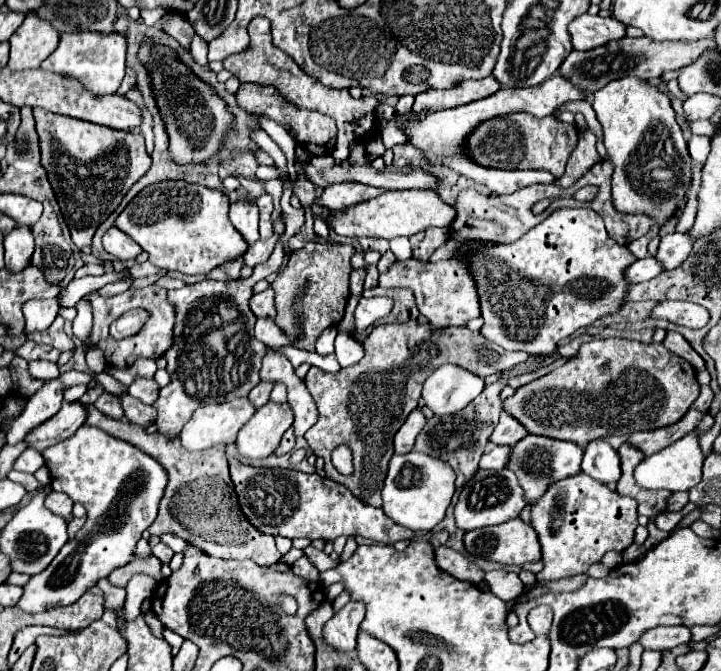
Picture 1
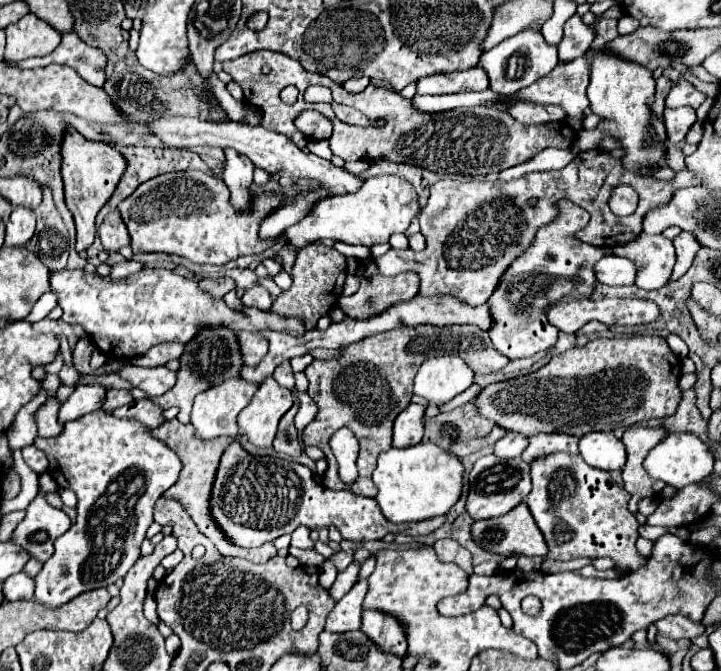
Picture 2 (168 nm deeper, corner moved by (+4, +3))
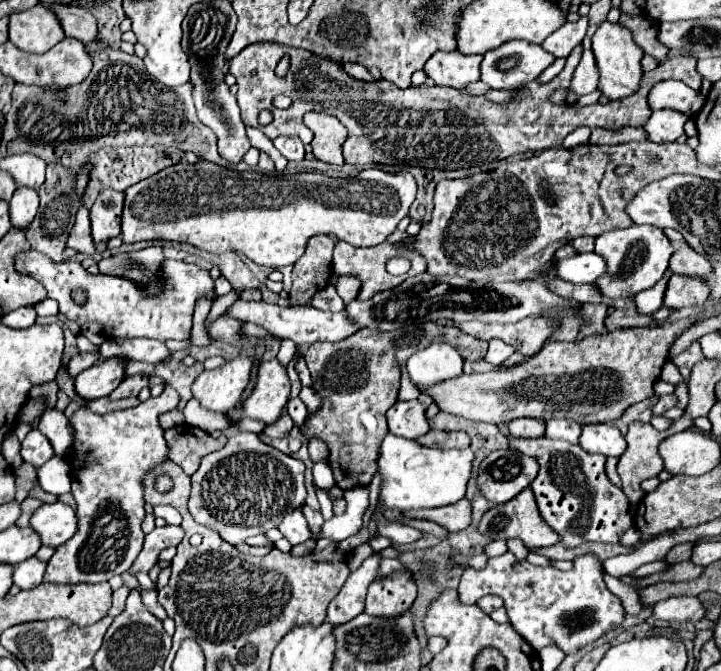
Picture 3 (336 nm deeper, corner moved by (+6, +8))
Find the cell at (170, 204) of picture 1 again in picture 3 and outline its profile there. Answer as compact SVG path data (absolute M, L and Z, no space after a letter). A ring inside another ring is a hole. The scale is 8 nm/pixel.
M181 161L177 165L171 165L163 171L159 171L157 175L151 175L149 179L129 187L125 191L125 207L123 207L123 227L121 227L121 239L123 243L137 243L137 241L153 241L153 239L165 239L165 241L179 241L179 243L189 243L201 251L207 251L207 253L227 253L229 249L231 251L239 251L243 255L247 255L251 261L259 263L259 265L267 265L267 267L273 267L273 269L279 269L279 267L285 267L285 265L293 265L305 251L305 243L309 241L309 237L313 235L333 235L337 237L339 241L345 241L345 243L351 243L353 247L373 247L373 245L379 245L385 241L387 235L391 235L395 229L397 229L397 223L407 217L409 213L409 207L415 199L415 193L417 193L417 183L413 179L413 175L409 175L409 171L383 171L383 169L365 169L361 171L357 177L349 177L349 179L341 179L341 177L327 177L327 175L321 175L321 173L297 173L297 175L281 175L281 173L273 173L273 175L261 175L261 173L255 173L255 171L245 171L245 173L239 173L239 171L233 171L233 169L225 169L225 167L219 167L215 163L187 163L187 161Z

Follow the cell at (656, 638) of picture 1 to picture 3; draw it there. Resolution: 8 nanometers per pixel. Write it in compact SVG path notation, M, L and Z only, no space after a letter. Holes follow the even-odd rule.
M669 597L665 601L655 603L653 615L663 621L679 621L679 623L697 623L705 617L703 605L697 597Z

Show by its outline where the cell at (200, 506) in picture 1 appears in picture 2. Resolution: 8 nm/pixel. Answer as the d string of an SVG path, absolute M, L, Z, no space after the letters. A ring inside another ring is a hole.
M169 420L165 424L161 424L159 428L153 430L155 436L159 436L159 440L163 440L169 448L173 448L177 452L177 456L181 458L183 462L183 470L179 474L179 480L165 492L167 496L175 496L179 498L187 512L191 514L191 518L195 520L195 524L199 526L199 530L219 548L219 552L223 556L239 556L239 558L245 558L245 560L251 560L251 562L267 562L271 560L277 550L273 544L263 544L259 548L251 548L251 550L245 550L245 548L239 548L239 546L231 546L223 534L219 534L219 528L215 528L215 522L211 522L211 514L209 514L209 492L211 492L211 484L215 480L215 468L219 466L219 458L223 454L223 450L233 442L233 438L215 438L215 440L201 440L197 438L195 434L195 428L191 424L181 424L179 420Z

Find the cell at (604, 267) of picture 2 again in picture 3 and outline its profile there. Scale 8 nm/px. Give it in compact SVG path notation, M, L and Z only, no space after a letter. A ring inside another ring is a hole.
M583 253L559 261L557 277L571 283L595 283L605 275L605 259L597 253Z

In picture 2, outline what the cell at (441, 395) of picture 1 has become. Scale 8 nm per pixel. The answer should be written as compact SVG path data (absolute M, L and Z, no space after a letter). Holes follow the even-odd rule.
M459 356L429 358L415 376L415 394L431 404L445 404L473 384L473 370Z

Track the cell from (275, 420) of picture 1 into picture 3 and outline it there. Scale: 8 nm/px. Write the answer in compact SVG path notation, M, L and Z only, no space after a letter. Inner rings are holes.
M277 359L259 365L253 393L243 403L243 415L273 425L289 399L289 377Z

